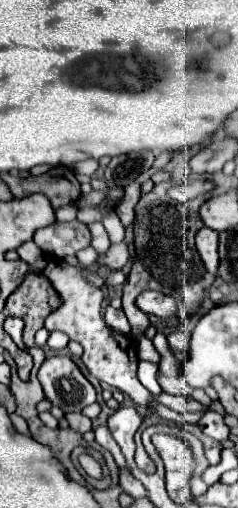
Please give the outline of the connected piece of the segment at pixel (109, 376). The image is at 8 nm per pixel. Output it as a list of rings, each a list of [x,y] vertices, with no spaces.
[[[50,261],[46,265],[46,269],[42,271],[50,283],[54,285],[54,289],[58,291],[58,295],[62,297],[62,305],[52,311],[46,319],[46,329],[48,331],[62,331],[66,333],[70,339],[78,341],[82,347],[84,347],[84,355],[82,355],[82,361],[86,365],[86,369],[98,379],[98,381],[104,381],[108,383],[110,387],[116,387],[120,389],[124,395],[128,395],[136,405],[148,405],[150,401],[155,401],[168,407],[171,410],[178,411],[182,415],[186,413],[196,413],[196,415],[204,415],[206,413],[206,405],[198,403],[192,397],[168,395],[168,393],[161,393],[157,397],[152,397],[148,393],[148,389],[138,381],[136,377],[136,367],[138,367],[138,355],[136,355],[136,341],[132,337],[126,337],[126,335],[120,335],[116,331],[112,331],[106,323],[104,323],[104,317],[100,313],[102,309],[102,299],[104,299],[104,293],[102,289],[98,287],[92,287],[84,281],[84,277],[80,275],[80,271],[64,261]]]

